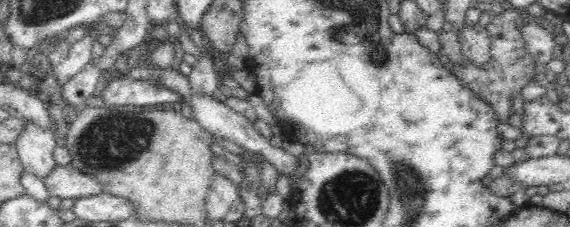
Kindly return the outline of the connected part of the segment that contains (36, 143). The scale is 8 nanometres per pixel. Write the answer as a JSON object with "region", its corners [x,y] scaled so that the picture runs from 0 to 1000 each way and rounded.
{"region":[[[56,546],[28,626],[33,696],[47,767],[68,784],[75,806],[86,797],[93,749],[100,749],[100,731],[105,731],[96,709],[96,652],[104,634],[105,621],[95,586]]]}

